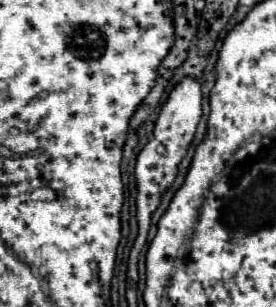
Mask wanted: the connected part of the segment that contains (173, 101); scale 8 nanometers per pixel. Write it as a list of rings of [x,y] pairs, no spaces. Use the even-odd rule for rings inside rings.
[[[183,78],[169,94],[167,102],[163,104],[159,118],[155,122],[153,138],[143,146],[143,150],[137,156],[135,164],[135,178],[137,178],[137,224],[139,224],[139,236],[133,244],[133,250],[129,255],[127,276],[128,279],[139,279],[138,260],[141,248],[147,242],[149,226],[151,226],[151,214],[159,204],[161,194],[173,184],[177,176],[177,166],[183,160],[187,146],[193,140],[197,122],[201,118],[201,82],[197,78]]]

